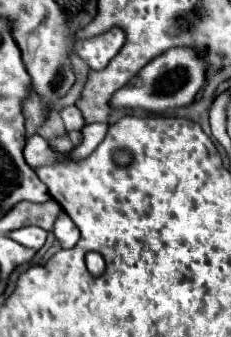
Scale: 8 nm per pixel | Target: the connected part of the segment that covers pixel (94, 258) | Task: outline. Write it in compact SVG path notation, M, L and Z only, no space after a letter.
M88 252L86 254L86 266L93 276L101 276L103 270L105 270L103 257L97 252Z

